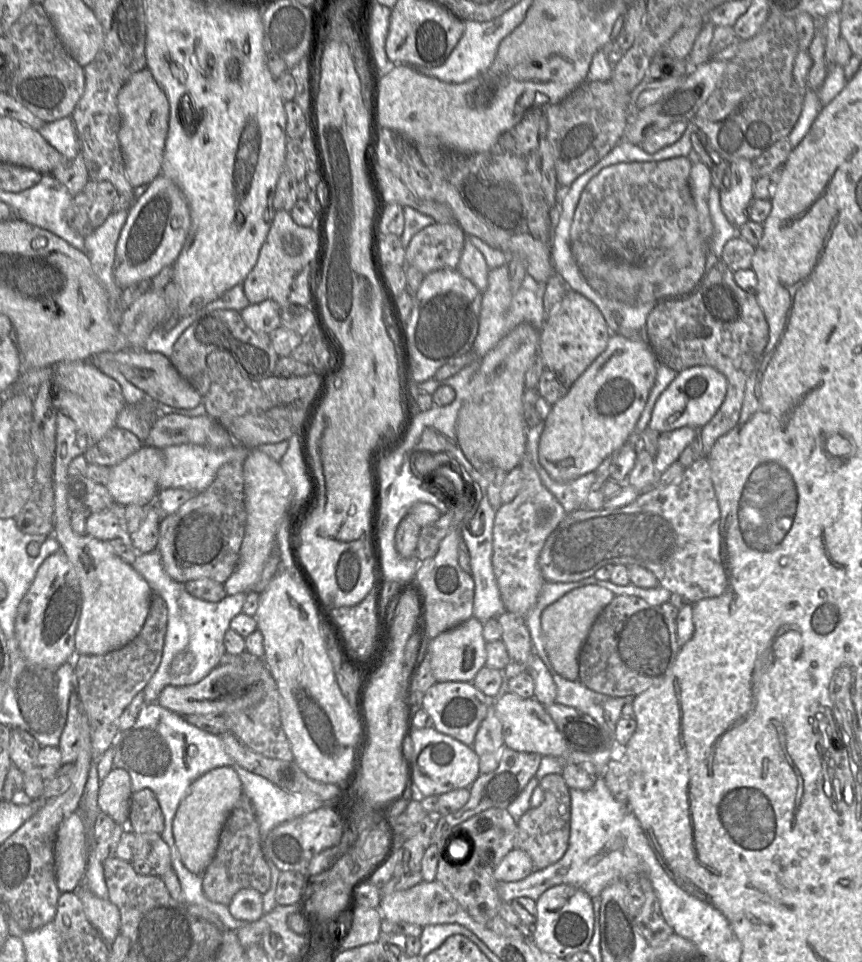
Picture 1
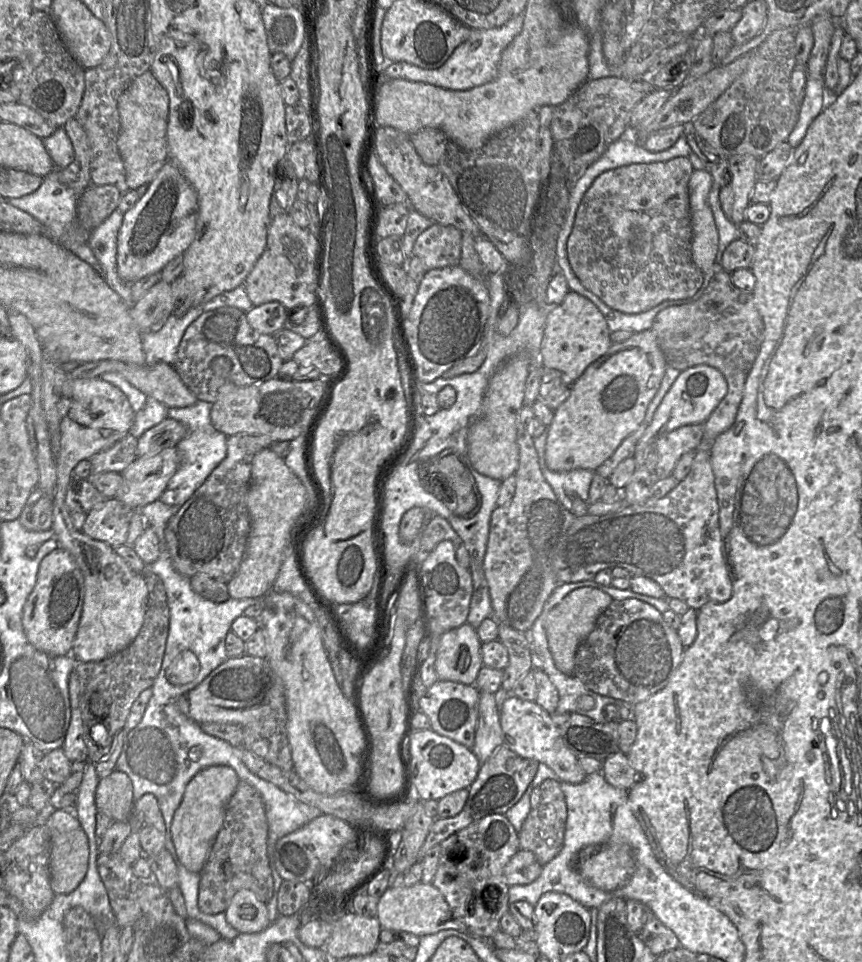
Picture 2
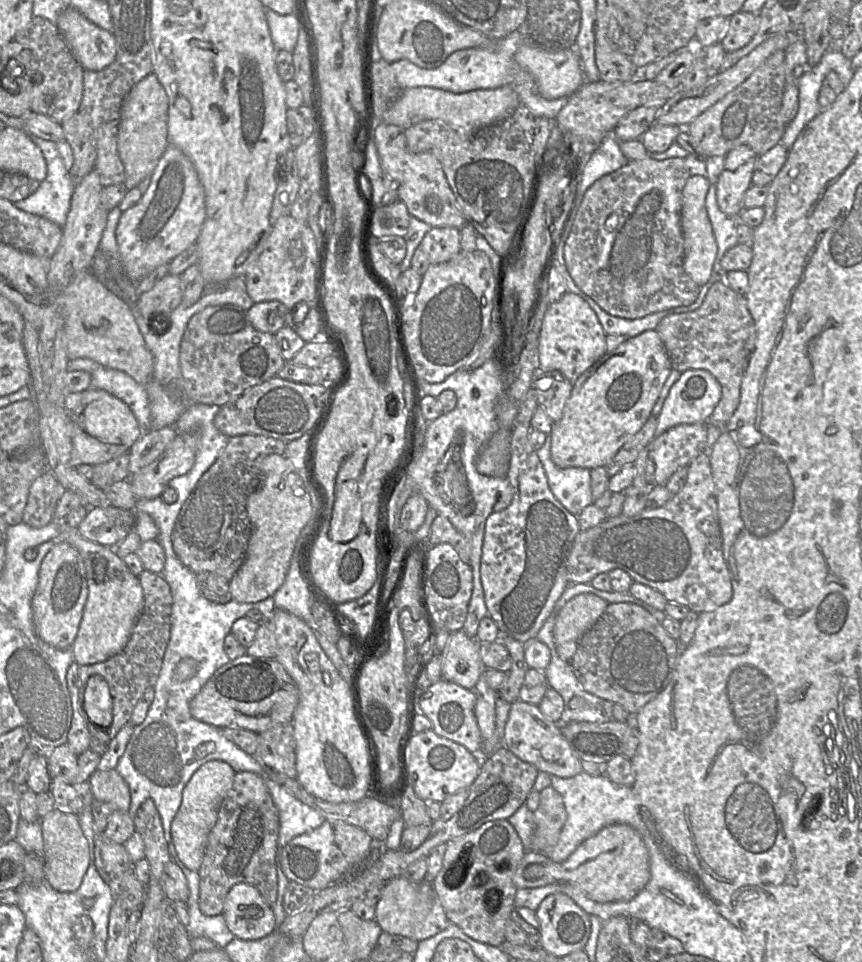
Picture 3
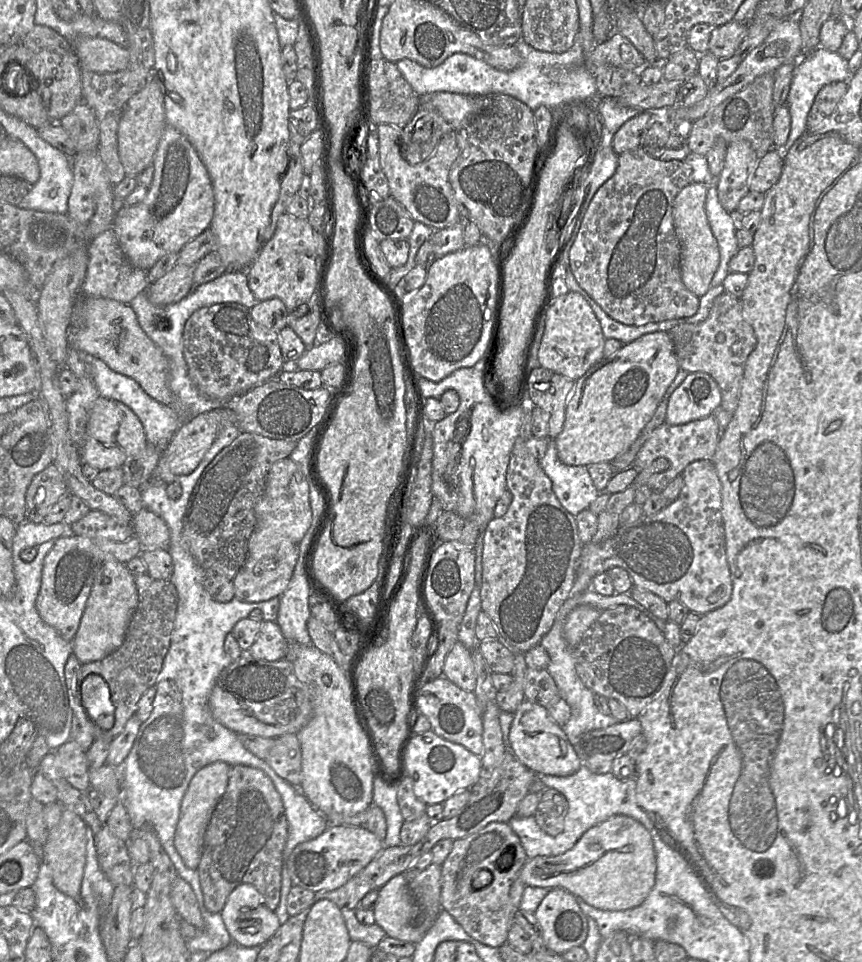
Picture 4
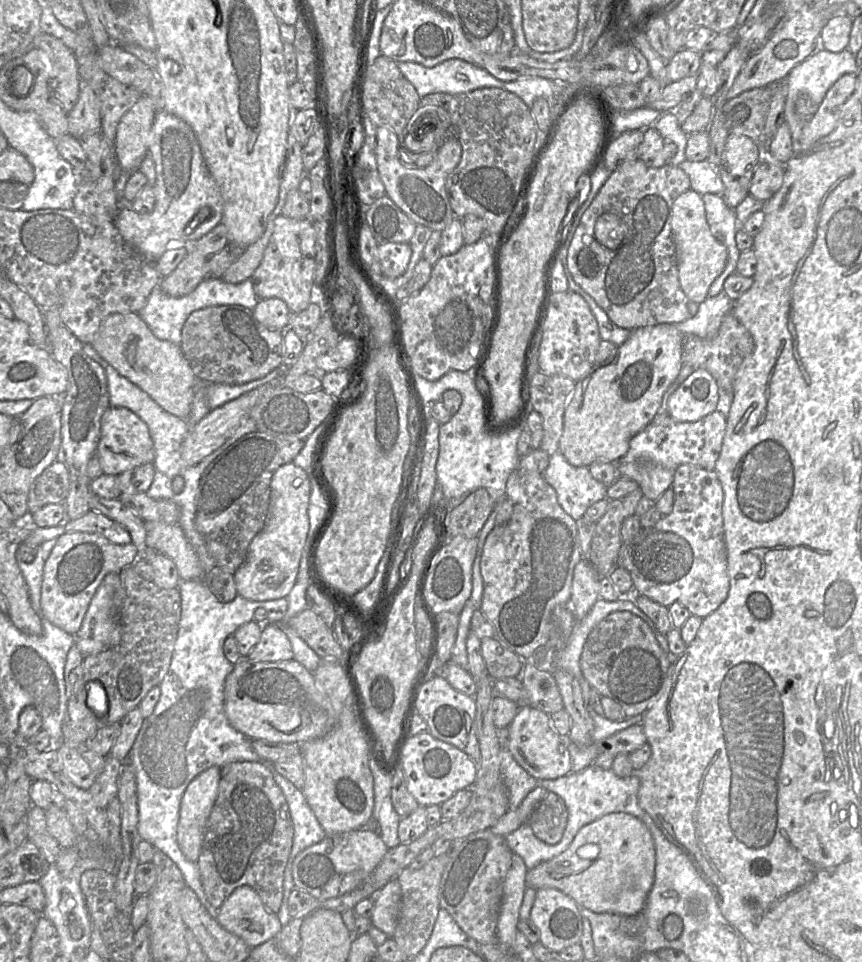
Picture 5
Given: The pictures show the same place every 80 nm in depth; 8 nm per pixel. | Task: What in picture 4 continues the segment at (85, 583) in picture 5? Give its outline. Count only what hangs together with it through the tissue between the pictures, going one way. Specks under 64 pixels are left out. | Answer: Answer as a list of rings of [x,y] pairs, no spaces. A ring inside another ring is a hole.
[[[66,533],[56,539],[44,559],[36,609],[41,619],[66,641],[72,641],[78,631],[94,578],[106,554],[111,554],[119,562],[126,564],[133,557],[141,554],[141,543],[136,536],[125,542],[116,542]]]

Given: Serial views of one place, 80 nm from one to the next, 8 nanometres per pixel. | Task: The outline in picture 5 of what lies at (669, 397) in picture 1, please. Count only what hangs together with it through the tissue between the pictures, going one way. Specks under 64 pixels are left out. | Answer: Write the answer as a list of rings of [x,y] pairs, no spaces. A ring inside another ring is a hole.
[[[703,368],[696,369],[671,394],[668,415],[678,422],[694,422],[716,410],[719,386]]]

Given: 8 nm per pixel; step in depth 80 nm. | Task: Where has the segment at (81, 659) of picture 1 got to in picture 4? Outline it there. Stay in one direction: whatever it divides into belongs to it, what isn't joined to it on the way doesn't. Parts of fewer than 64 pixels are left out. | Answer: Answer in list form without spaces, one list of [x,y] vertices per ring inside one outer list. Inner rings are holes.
[[[147,573],[135,576],[135,584],[138,592],[138,605],[131,617],[123,644],[101,660],[82,664],[78,671],[76,681],[79,689],[82,681],[90,674],[98,674],[103,677],[110,689],[111,701],[114,706],[114,724],[111,729],[102,729],[97,725],[93,726],[95,739],[113,739],[123,730],[126,722],[136,713],[138,702],[141,697],[148,689],[156,685],[165,656],[170,647],[178,606],[178,593],[176,587],[170,580],[157,580],[150,577]]]

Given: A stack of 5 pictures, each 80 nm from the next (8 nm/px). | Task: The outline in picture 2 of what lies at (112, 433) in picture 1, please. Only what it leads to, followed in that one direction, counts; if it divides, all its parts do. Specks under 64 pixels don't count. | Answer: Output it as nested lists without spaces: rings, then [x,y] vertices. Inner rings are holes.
[[[127,433],[110,448],[94,454],[90,459],[92,473],[121,473],[136,458],[137,439]]]

